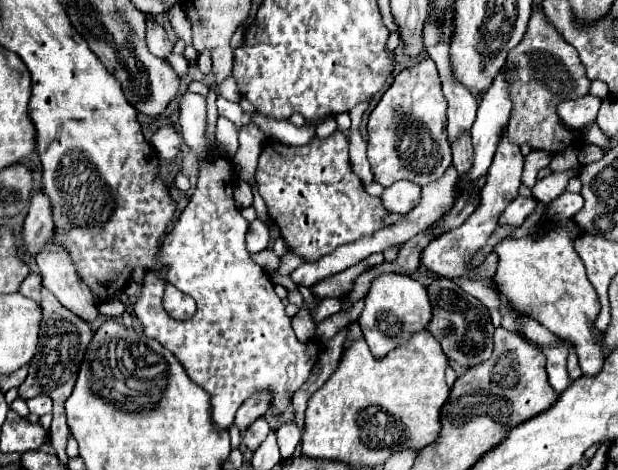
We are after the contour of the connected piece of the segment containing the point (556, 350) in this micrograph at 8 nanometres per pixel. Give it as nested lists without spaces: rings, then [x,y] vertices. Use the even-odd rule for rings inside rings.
[[[567,343],[561,347],[543,347],[543,353],[547,357],[547,375],[549,375],[549,385],[557,391],[563,393],[571,385],[571,377],[567,373]]]

